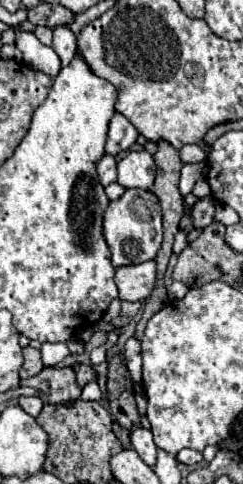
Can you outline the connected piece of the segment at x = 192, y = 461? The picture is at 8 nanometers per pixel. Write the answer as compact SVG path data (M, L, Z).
M183 449L177 453L177 461L185 463L185 465L197 465L203 461L203 455L199 451L193 451L193 449Z

